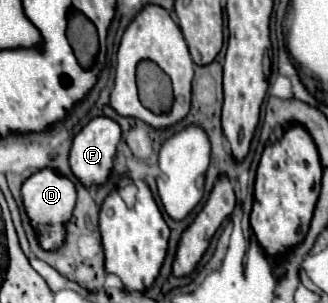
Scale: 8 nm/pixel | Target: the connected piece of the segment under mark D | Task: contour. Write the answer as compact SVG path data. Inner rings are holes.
M43 168L43 170L31 174L23 182L21 194L23 194L23 204L27 210L27 216L33 224L33 228L39 232L41 248L55 250L57 246L61 246L65 240L65 222L69 220L69 214L73 212L75 196L77 196L73 182L67 176L63 176L51 168Z

